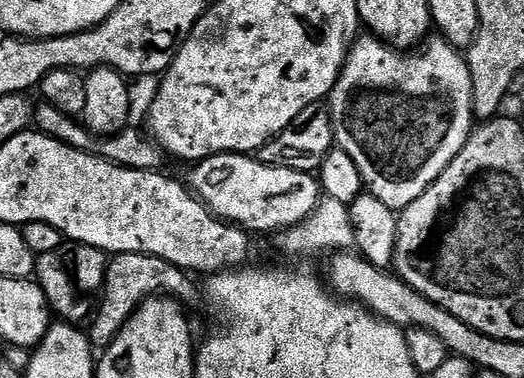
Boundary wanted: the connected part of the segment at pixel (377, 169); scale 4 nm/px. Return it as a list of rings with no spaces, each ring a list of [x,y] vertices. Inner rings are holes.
[[[357,36],[351,42],[338,83],[334,83],[326,98],[335,144],[354,159],[367,192],[397,211],[410,207],[410,203],[414,203],[414,199],[418,199],[418,195],[422,195],[422,191],[426,191],[426,187],[430,187],[430,183],[450,167],[474,128],[467,56],[449,41],[432,40],[425,40],[415,51],[401,51],[393,49],[379,37]]]

